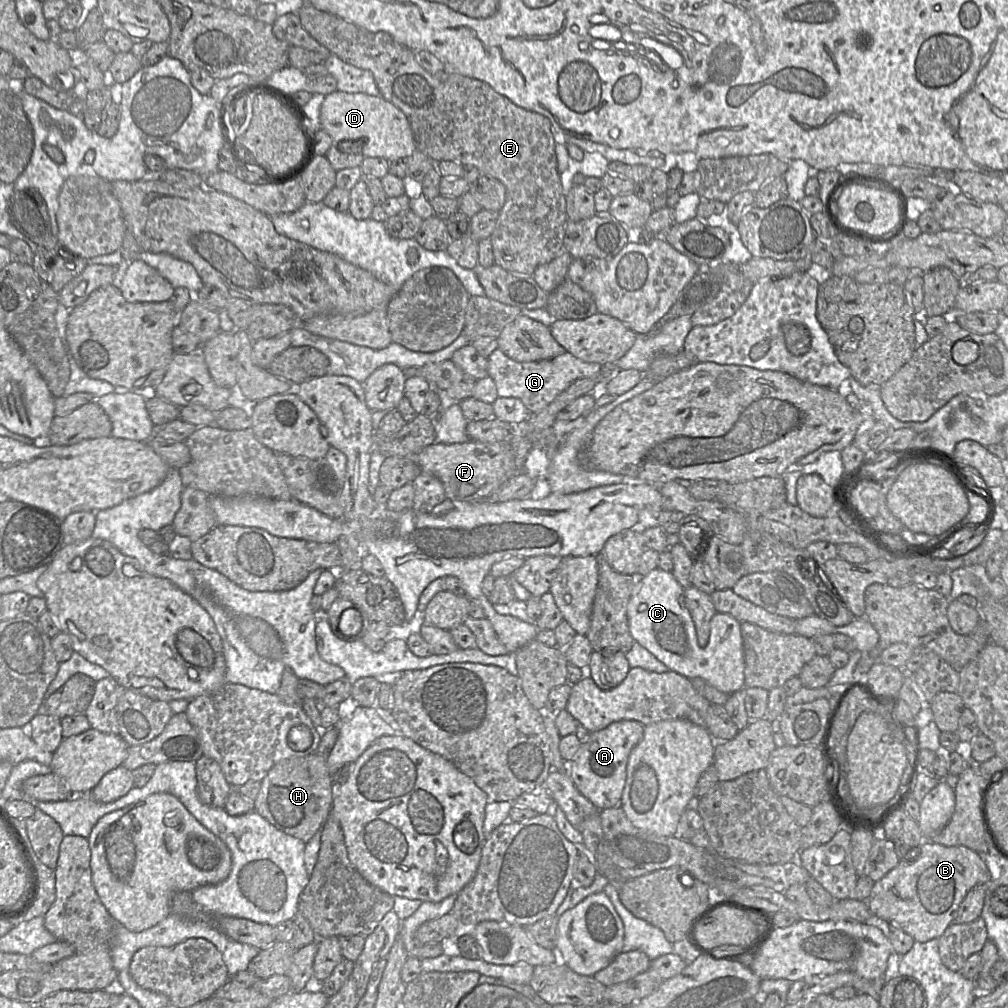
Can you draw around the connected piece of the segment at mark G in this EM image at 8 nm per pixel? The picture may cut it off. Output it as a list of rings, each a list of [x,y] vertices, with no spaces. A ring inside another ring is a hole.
[[[499,348],[488,356],[488,376],[495,382],[498,396],[520,399],[531,413],[543,410],[572,383],[598,374],[602,367],[599,363],[583,361],[568,351],[551,359],[531,362],[517,362]]]

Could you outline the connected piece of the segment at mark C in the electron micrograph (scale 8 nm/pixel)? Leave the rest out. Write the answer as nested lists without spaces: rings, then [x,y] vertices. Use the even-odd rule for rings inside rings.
[[[656,568],[643,577],[634,589],[628,607],[628,624],[635,642],[652,653],[669,670],[688,679],[701,678],[726,694],[733,694],[745,687],[744,683],[744,651],[740,622],[725,613],[716,613],[710,621],[710,633],[707,644],[700,644],[695,625],[689,611],[684,605],[684,588],[678,583],[670,571]]]

